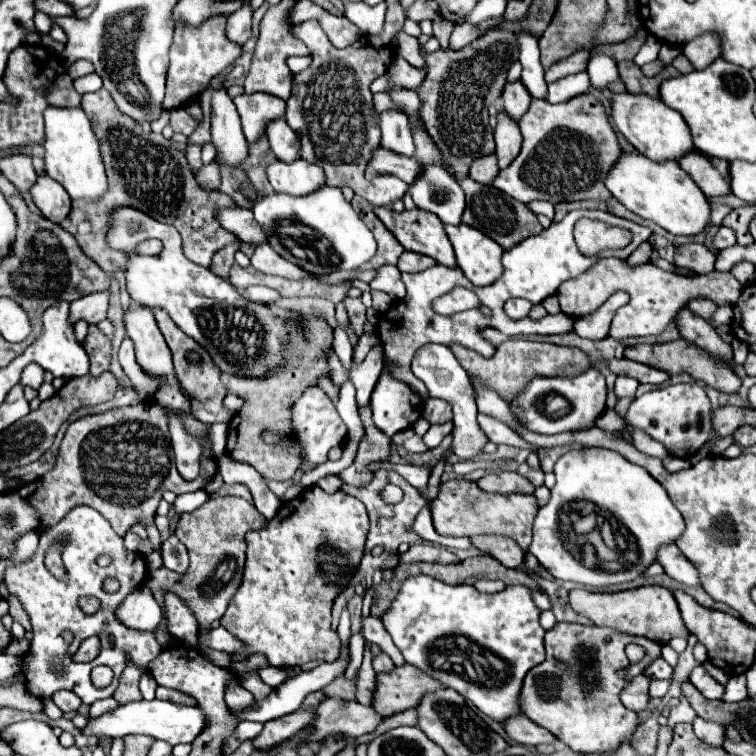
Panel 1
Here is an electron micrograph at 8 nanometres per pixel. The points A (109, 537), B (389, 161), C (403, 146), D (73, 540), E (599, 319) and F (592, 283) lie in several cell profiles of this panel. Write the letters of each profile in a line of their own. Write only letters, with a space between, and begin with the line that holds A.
A D
B
C
E
F

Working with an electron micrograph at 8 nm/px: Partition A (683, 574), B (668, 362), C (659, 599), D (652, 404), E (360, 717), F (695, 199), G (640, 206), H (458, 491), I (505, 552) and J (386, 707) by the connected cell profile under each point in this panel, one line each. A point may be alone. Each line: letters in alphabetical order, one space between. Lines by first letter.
A
B
C
D
E
F G
H
I
J

